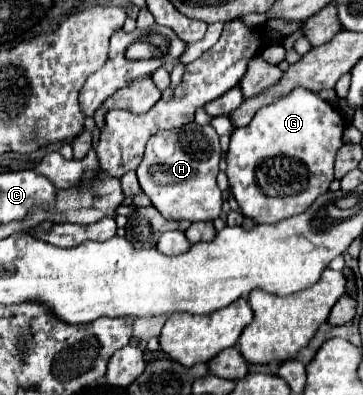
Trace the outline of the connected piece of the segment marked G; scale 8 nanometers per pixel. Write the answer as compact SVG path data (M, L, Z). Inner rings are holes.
M299 87L279 101L259 109L247 127L235 129L227 151L227 177L243 217L253 219L257 225L275 225L283 219L303 213L319 195L329 191L333 181L333 161L335 153L343 145L345 127L347 121L341 117L339 109L321 99L319 93Z

